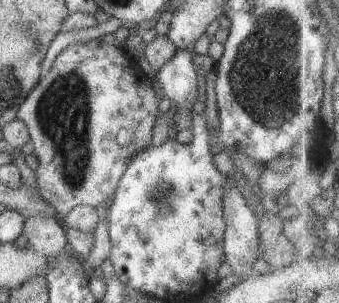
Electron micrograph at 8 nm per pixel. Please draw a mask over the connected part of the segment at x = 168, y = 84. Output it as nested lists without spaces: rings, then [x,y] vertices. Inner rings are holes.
[[[178,49],[170,61],[158,70],[156,80],[164,98],[174,107],[191,112],[198,96],[198,84],[191,55],[186,50]]]

